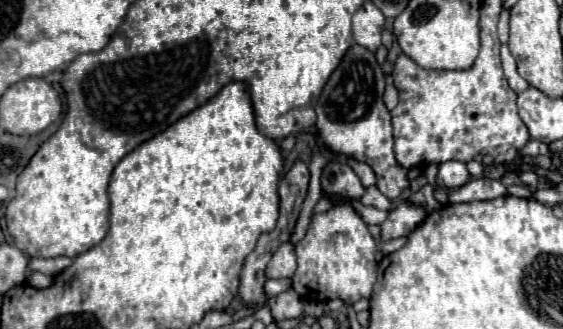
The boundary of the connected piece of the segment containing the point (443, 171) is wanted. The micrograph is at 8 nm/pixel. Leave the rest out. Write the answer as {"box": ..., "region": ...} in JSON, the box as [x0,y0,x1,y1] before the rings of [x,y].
{"box":[436,161,470,189],"region":[[[446,161],[438,167],[438,177],[436,183],[446,189],[458,189],[470,179],[470,173],[464,163],[460,161]]]}

